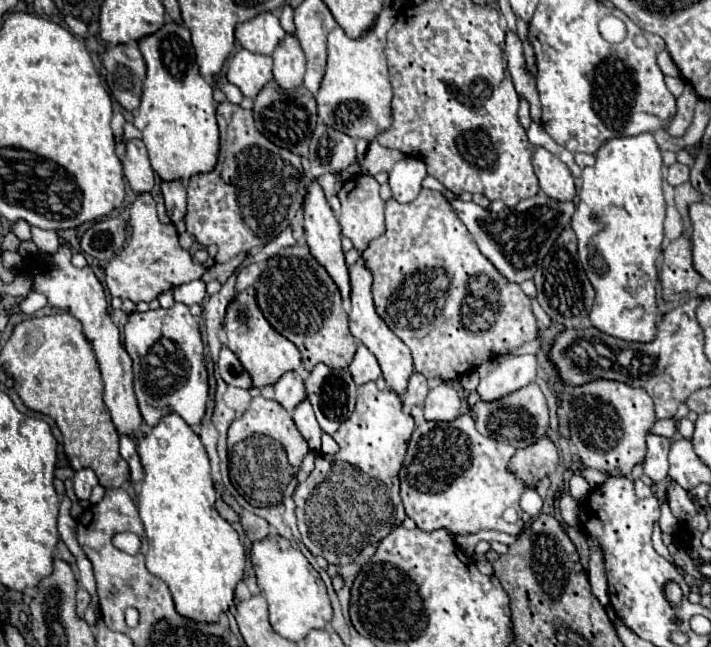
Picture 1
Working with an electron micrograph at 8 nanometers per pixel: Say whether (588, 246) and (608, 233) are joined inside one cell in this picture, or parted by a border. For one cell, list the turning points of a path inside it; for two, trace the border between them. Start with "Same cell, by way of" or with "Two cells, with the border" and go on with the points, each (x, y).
Same cell, by way of (598, 238)

